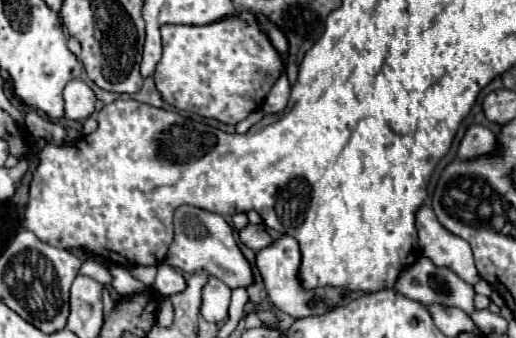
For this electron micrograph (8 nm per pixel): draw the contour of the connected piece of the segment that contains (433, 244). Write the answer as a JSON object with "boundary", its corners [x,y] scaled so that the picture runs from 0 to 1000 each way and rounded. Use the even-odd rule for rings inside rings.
{"boundary":[[[818,609],[806,633],[806,669],[814,698],[814,734],[826,763],[837,763],[837,775],[853,793],[872,793],[907,840],[922,840],[930,828],[907,716],[868,686],[849,657],[841,621]]]}

